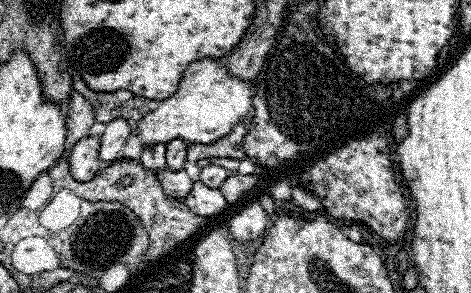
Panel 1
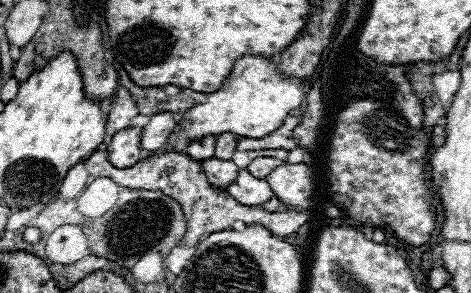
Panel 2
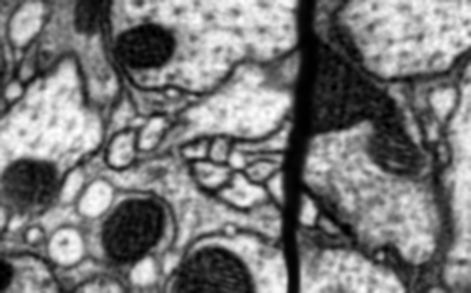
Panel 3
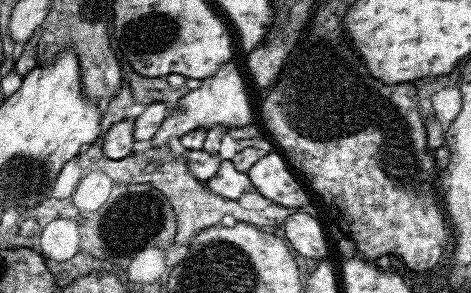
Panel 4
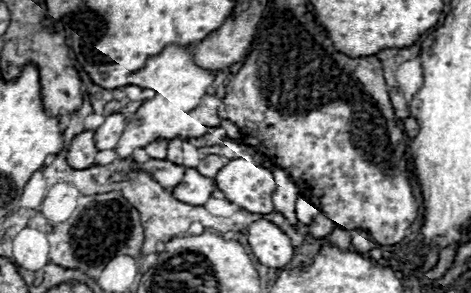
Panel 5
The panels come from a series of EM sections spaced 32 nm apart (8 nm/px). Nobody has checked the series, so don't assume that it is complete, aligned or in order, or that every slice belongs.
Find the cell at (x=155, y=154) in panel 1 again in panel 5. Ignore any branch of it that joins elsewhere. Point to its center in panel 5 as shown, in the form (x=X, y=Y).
(x=159, y=151)

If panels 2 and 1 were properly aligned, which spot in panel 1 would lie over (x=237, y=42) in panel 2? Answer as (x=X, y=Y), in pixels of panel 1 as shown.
(x=188, y=49)

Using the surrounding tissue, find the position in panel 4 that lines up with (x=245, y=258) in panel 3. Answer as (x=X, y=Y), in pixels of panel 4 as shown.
(x=249, y=247)

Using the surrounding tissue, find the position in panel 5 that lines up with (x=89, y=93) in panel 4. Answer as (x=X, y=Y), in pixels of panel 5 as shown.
(x=51, y=104)

